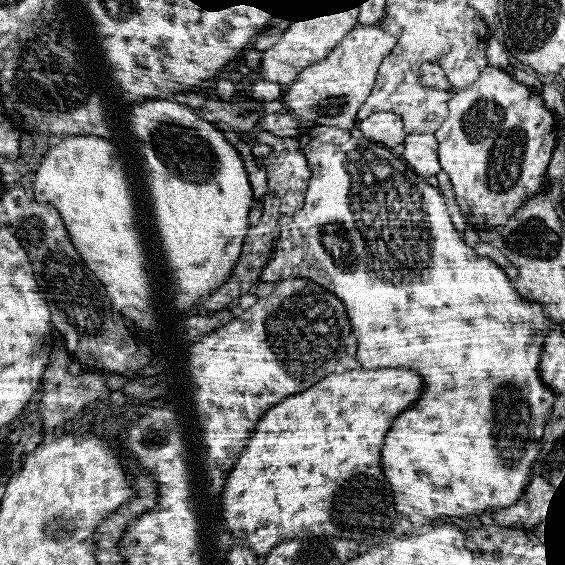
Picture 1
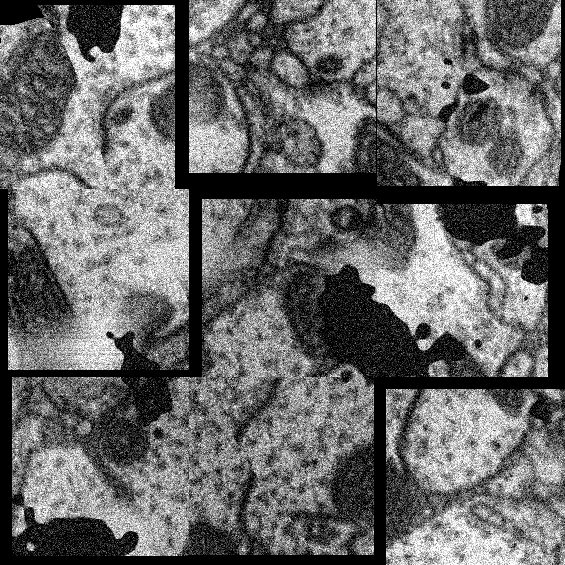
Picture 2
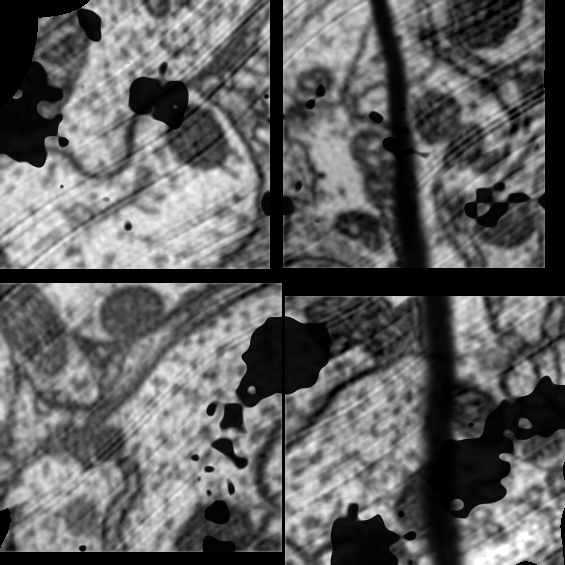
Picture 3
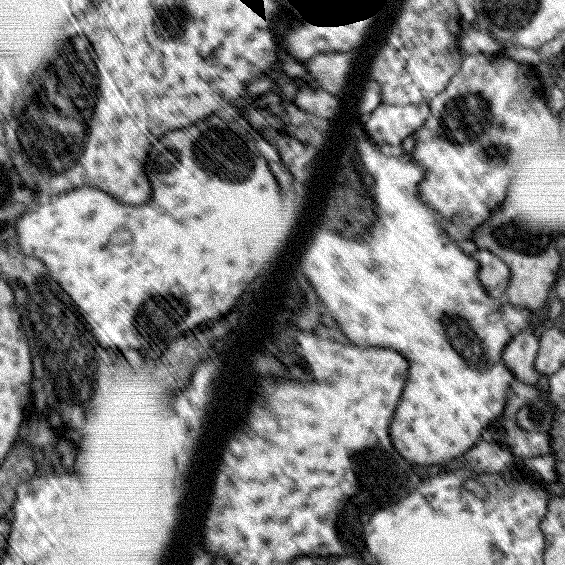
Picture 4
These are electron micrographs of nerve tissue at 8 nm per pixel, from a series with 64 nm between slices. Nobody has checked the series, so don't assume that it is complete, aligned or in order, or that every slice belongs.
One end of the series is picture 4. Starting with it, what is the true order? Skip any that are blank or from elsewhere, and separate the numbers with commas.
4, 2, 3, 1

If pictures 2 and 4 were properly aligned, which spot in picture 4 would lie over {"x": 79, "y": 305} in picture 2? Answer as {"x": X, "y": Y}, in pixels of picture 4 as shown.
{"x": 95, "y": 315}

